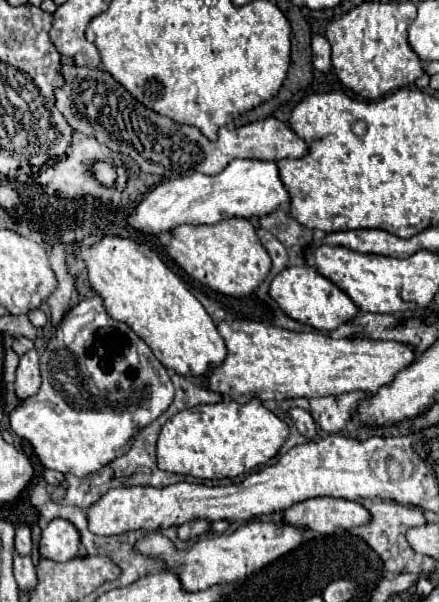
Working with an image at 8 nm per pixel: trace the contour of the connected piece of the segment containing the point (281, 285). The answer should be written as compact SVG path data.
M289 266L281 270L269 284L269 296L277 302L277 306L291 318L301 324L313 326L317 330L335 330L337 326L349 322L359 310L349 300L345 292L341 292L335 284L325 280L321 274L317 274L311 266Z

